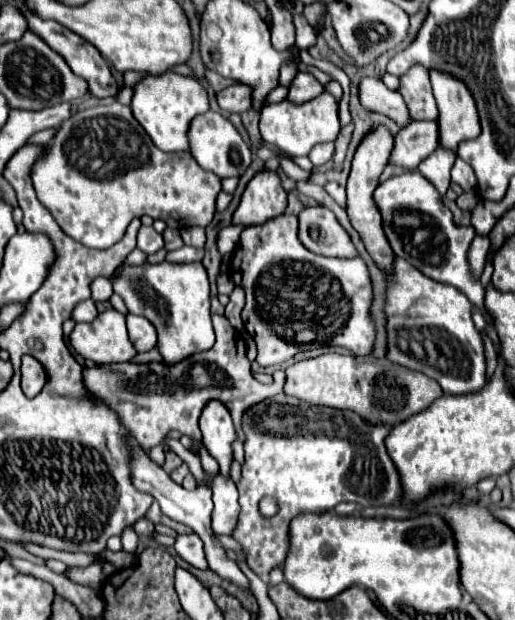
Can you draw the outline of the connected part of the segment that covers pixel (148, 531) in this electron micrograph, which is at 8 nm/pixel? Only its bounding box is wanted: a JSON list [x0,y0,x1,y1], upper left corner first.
[133,517,155,538]

